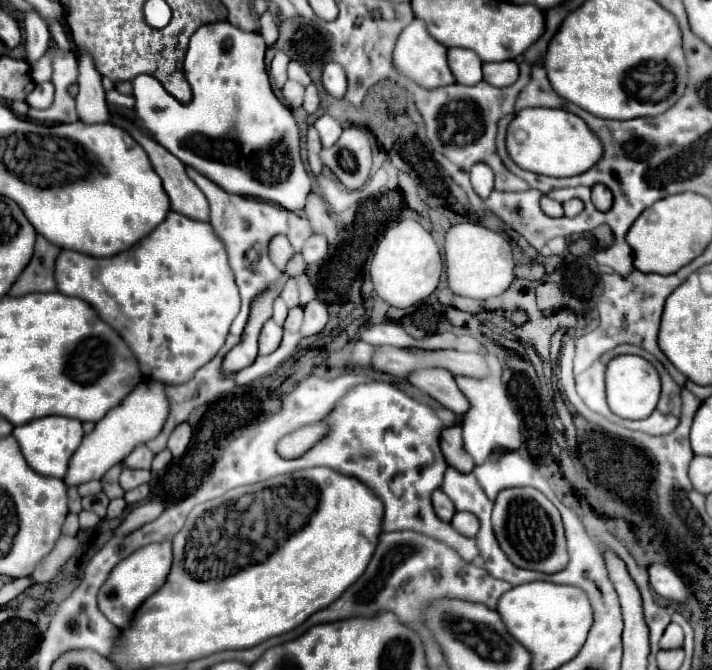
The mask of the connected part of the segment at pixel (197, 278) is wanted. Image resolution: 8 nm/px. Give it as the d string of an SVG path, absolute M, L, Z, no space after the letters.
M169 212L151 236L113 258L95 260L81 252L63 250L55 264L55 280L61 294L89 302L99 316L123 336L139 360L141 372L149 380L159 380L169 386L189 382L193 374L221 350L239 310L239 290L223 242L215 236L209 222L191 220L177 212Z

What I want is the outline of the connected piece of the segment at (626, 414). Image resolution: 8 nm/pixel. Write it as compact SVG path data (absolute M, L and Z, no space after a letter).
M617 356L607 364L607 402L611 412L615 412L621 418L629 418L629 420L639 420L639 418L647 418L657 402L659 402L659 394L661 394L661 380L659 380L659 372L655 370L655 366L641 358L641 356Z

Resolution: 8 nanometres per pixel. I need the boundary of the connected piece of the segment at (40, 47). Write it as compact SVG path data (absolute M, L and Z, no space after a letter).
M27 10L23 14L23 28L25 28L25 46L27 46L27 60L29 64L37 62L49 44L49 28L47 22L37 14L37 10Z

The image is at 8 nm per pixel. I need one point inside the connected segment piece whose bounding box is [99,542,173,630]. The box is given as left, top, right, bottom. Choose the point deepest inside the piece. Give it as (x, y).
(138, 576)

